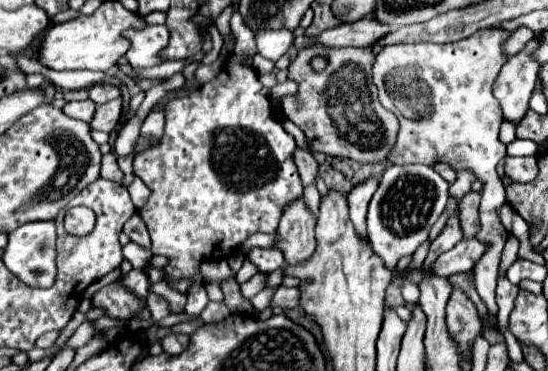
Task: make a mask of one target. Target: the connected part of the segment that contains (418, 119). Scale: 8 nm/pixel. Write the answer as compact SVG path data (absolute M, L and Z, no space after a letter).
M493 27L445 45L389 45L379 51L373 65L373 83L379 89L379 101L399 119L401 125L389 161L395 165L447 163L455 171L471 169L483 183L479 209L481 231L477 233L477 239L489 247L473 271L477 293L487 305L491 317L497 315L497 267L507 241L507 229L499 217L499 209L505 203L505 187L497 175L497 163L505 157L505 145L499 141L503 119L499 101L493 97L491 87L507 61L501 53L501 43L507 37L509 31Z

